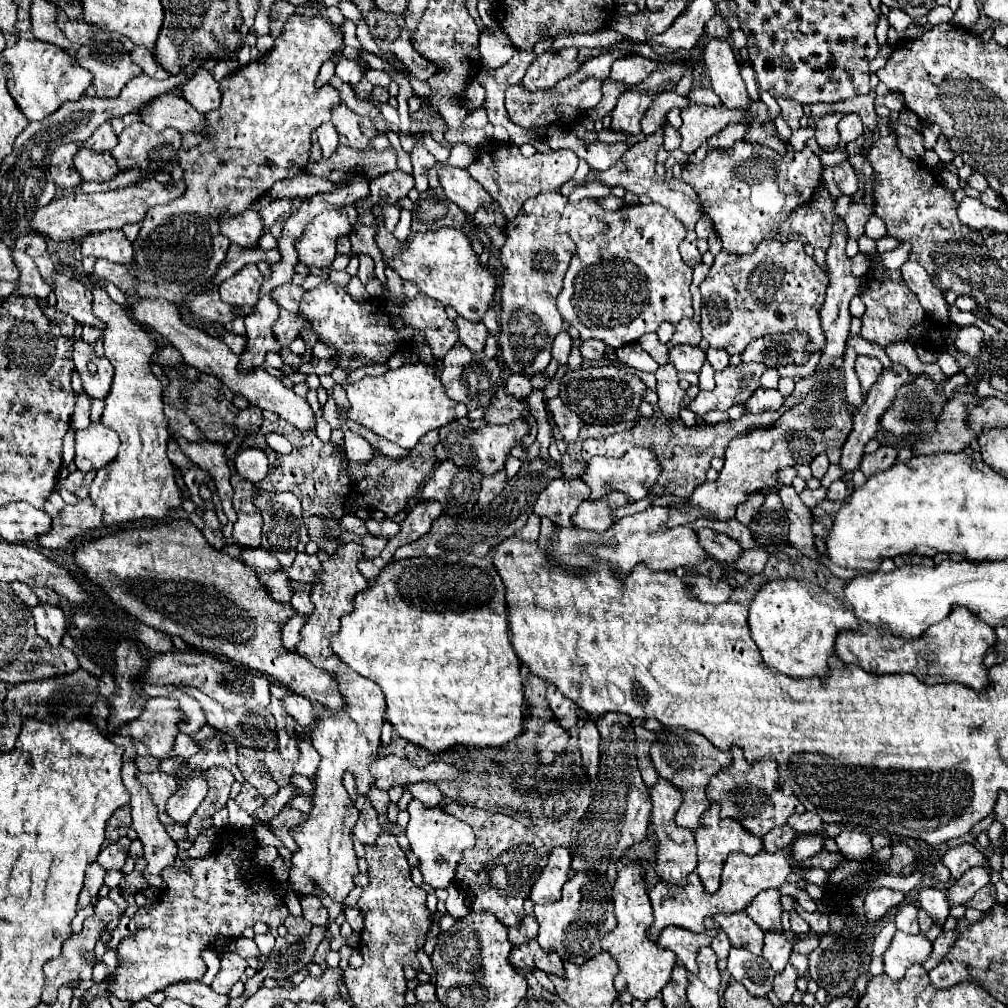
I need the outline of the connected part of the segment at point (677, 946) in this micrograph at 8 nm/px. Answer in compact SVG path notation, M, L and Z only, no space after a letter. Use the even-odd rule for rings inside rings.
M667 927L657 939L657 945L661 949L673 951L677 955L677 961L685 965L687 971L693 975L697 975L697 963L695 963L697 949L709 943L711 943L711 937L707 937L705 933L693 935L691 931L685 931L681 927Z

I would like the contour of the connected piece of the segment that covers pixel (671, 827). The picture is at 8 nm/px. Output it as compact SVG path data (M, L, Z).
M657 779L657 783L649 789L651 797L651 829L657 837L657 861L655 861L655 873L677 885L687 883L687 875L697 867L697 851L695 851L695 839L691 831L685 831L673 823L673 815L677 813L677 807L681 807L681 791L673 787L671 783L665 783L665 779Z

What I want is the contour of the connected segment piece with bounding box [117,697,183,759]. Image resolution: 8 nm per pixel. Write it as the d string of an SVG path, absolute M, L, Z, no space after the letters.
M151 697L147 699L143 713L137 719L121 725L117 733L141 741L147 747L149 755L163 759L175 745L175 735L179 733L177 719L181 715L183 713L177 699Z

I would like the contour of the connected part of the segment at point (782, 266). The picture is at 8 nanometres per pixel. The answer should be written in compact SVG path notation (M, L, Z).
M765 239L751 255L717 253L709 275L699 285L701 291L701 333L709 347L725 349L729 355L741 353L753 339L801 331L809 337L807 353L825 347L819 323L819 307L829 287L827 273L803 251L801 241Z

